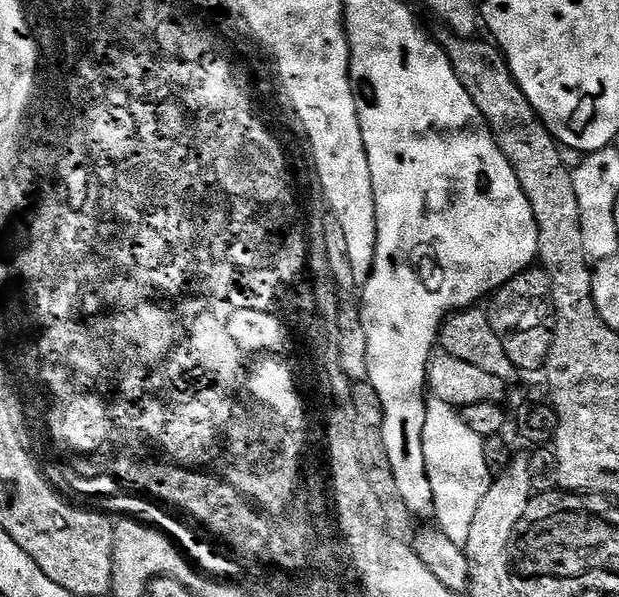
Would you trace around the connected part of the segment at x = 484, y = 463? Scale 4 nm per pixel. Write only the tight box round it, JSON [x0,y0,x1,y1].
[424,396,492,548]

